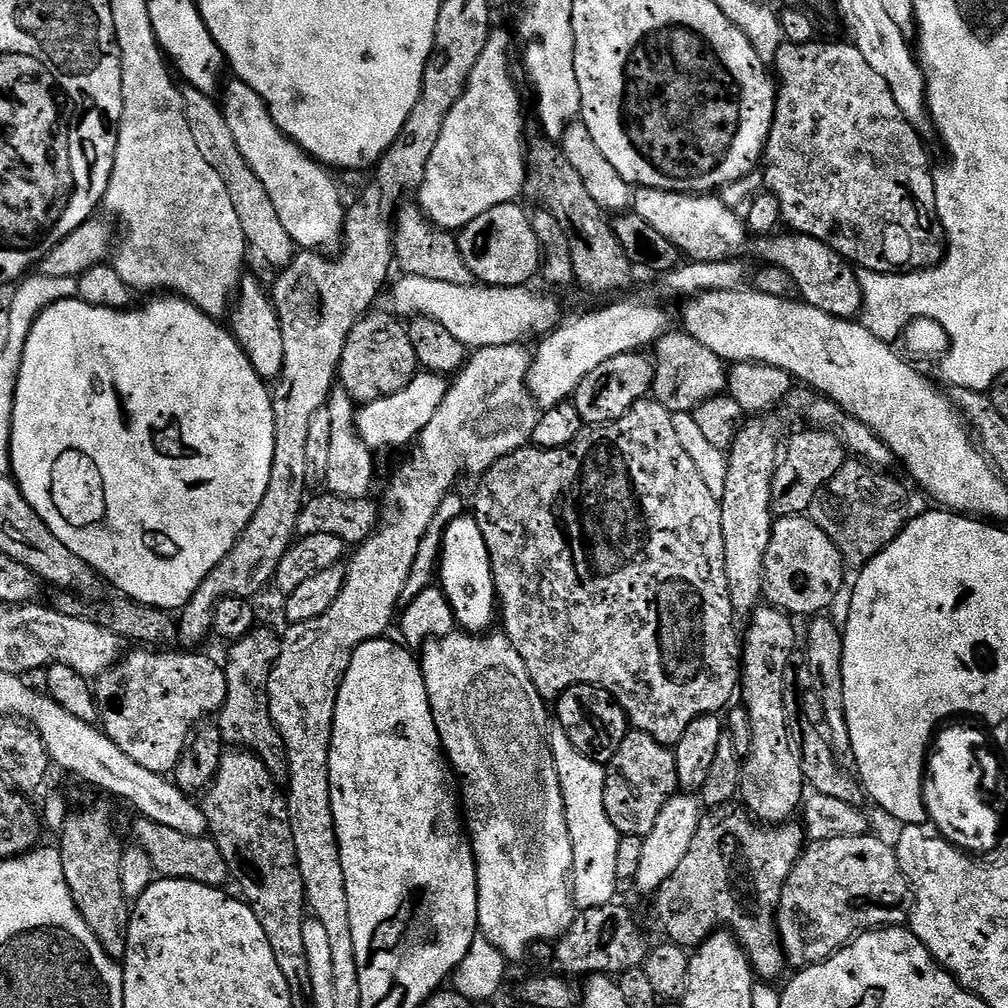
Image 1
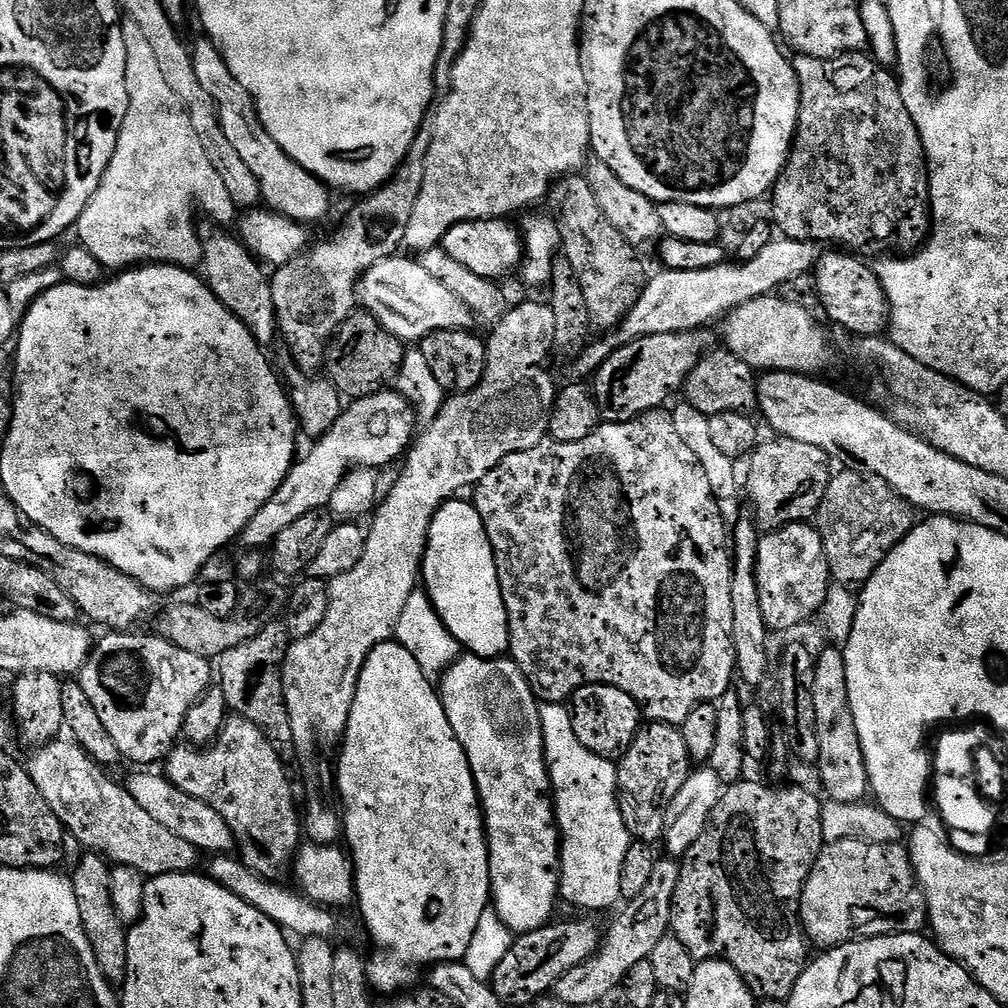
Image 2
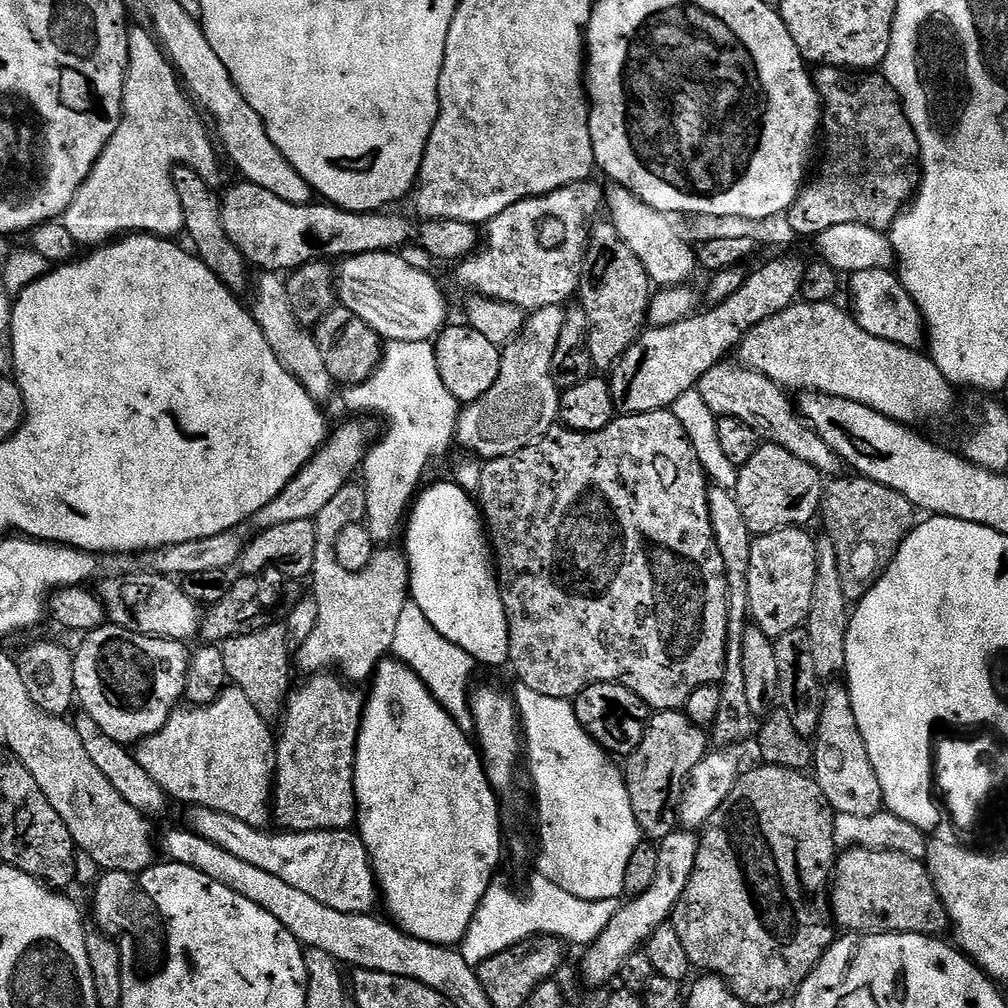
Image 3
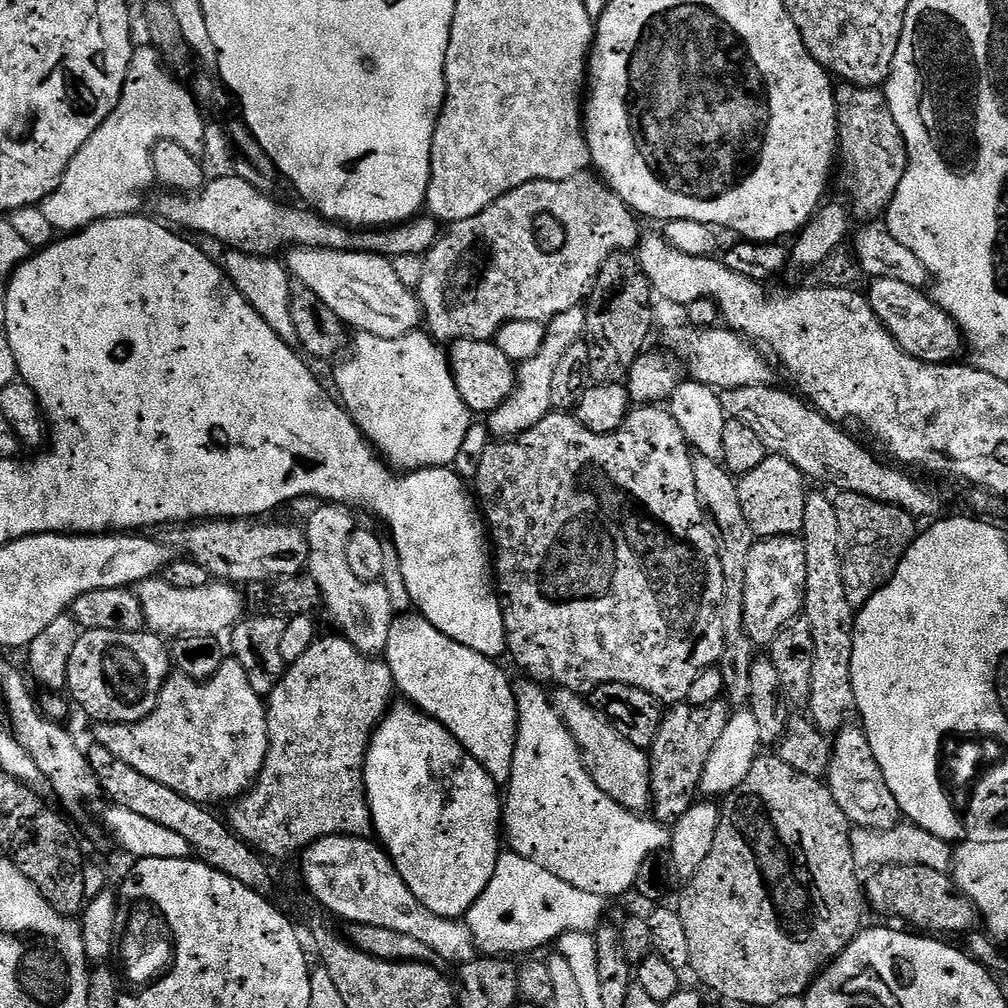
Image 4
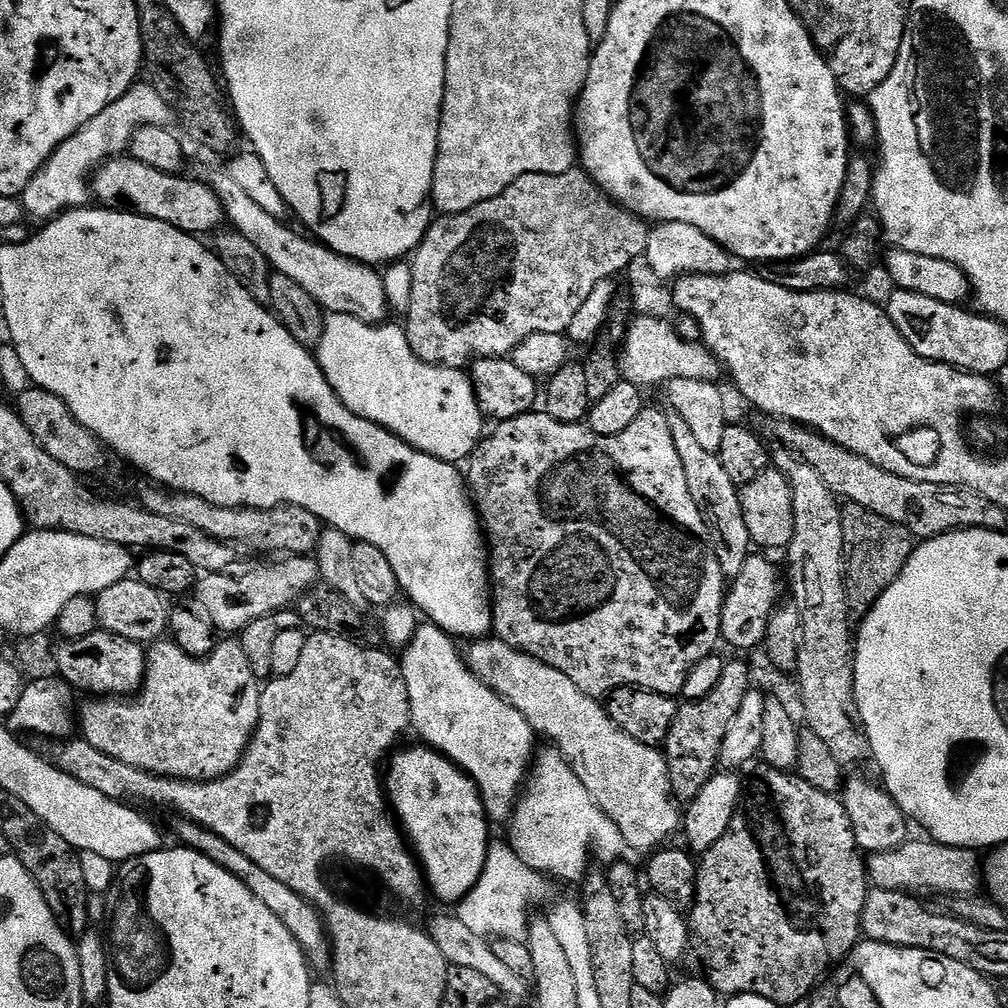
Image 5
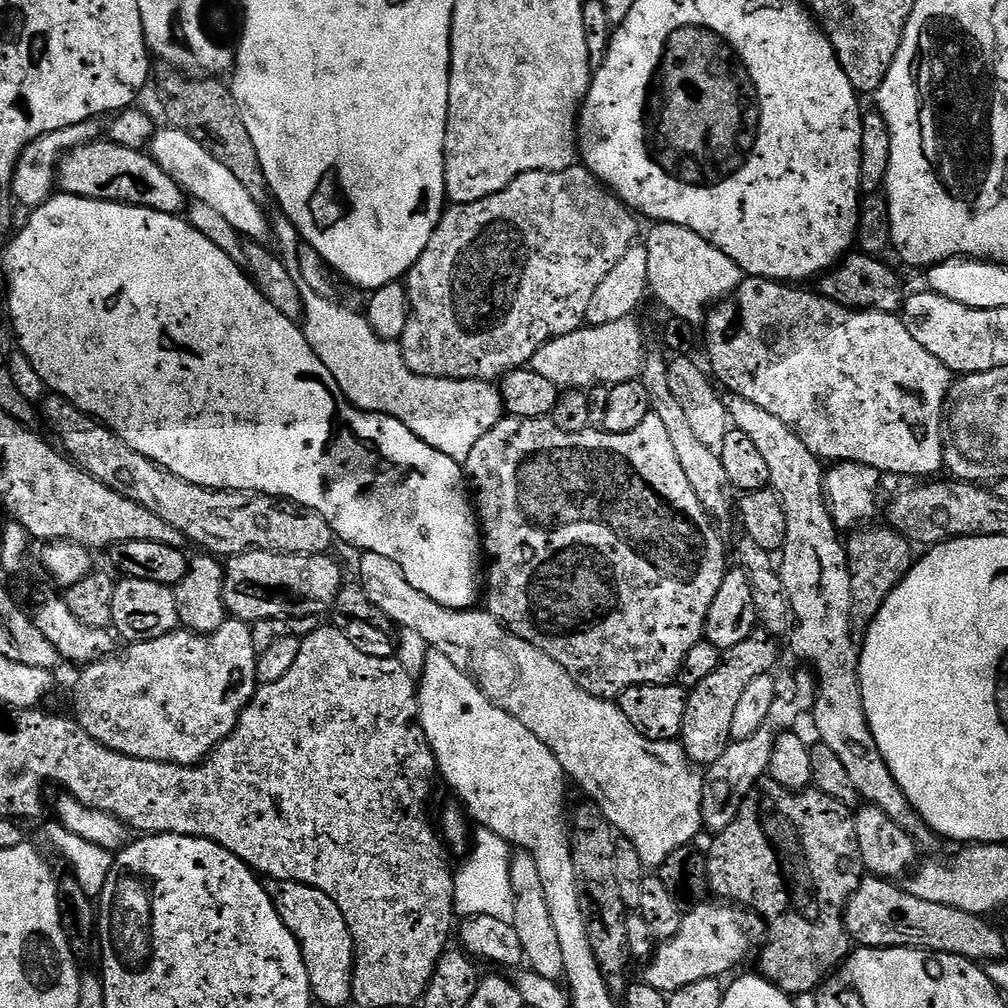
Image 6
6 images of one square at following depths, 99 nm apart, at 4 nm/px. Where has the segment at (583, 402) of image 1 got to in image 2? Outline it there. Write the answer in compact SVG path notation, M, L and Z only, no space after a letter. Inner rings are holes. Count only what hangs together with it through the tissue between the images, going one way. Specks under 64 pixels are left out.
M708 330L694 332L671 332L670 334L654 334L643 336L629 344L621 344L613 351L609 360L594 373L594 381L591 390L596 396L596 405L600 411L601 421L609 424L621 424L627 420L633 420L635 416L641 416L647 412L655 412L665 407L664 403L672 395L679 393L684 386L684 379L692 372L701 356L709 351L712 336Z

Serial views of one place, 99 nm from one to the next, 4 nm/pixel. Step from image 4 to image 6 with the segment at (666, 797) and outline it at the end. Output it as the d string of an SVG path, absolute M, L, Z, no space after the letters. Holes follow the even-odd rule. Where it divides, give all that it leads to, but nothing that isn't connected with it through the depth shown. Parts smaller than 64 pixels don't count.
M757 631L746 638L746 642L738 642L738 646L727 649L720 657L718 670L689 691L686 718L679 739L693 764L710 766L726 754L728 745L733 741L730 725L734 722L738 701L754 678L769 675L776 668L776 660L782 653L780 648L776 649L776 644L777 641L767 632Z

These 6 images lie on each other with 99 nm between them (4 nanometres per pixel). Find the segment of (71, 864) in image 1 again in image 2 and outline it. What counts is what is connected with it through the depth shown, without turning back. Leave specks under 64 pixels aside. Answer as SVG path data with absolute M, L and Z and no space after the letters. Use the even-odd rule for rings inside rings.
M84 854L76 867L70 872L70 879L74 886L74 898L78 898L78 914L82 914L82 926L86 930L86 938L90 938L90 946L94 950L94 958L98 958L98 970L113 986L123 985L128 969L128 928L118 918L114 910L114 898L110 898L110 878L112 868L109 861L99 854Z

